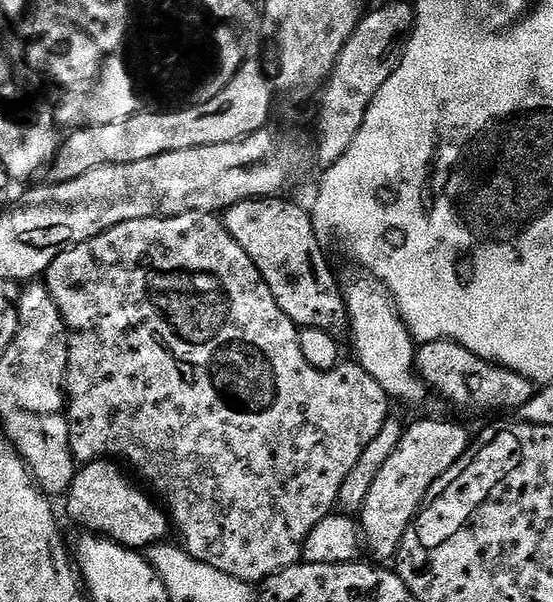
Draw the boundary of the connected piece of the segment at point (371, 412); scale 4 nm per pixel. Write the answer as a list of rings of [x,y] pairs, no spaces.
[[[206,211],[114,225],[114,229],[55,259],[46,272],[46,286],[70,332],[68,372],[64,381],[70,449],[77,464],[115,457],[129,468],[132,466],[146,482],[152,483],[151,494],[162,504],[175,534],[176,531],[180,534],[179,542],[188,556],[230,577],[249,585],[260,585],[282,569],[301,562],[305,541],[320,521],[337,510],[340,490],[346,477],[350,477],[350,469],[358,465],[358,457],[362,457],[366,445],[378,437],[382,425],[390,418],[390,400],[382,385],[378,385],[378,381],[374,381],[374,377],[355,361],[341,361],[332,371],[314,369],[314,365],[302,357],[302,345],[298,345],[300,331],[274,301],[270,285],[266,285],[250,257],[246,257],[246,249],[230,237],[215,214]]]

